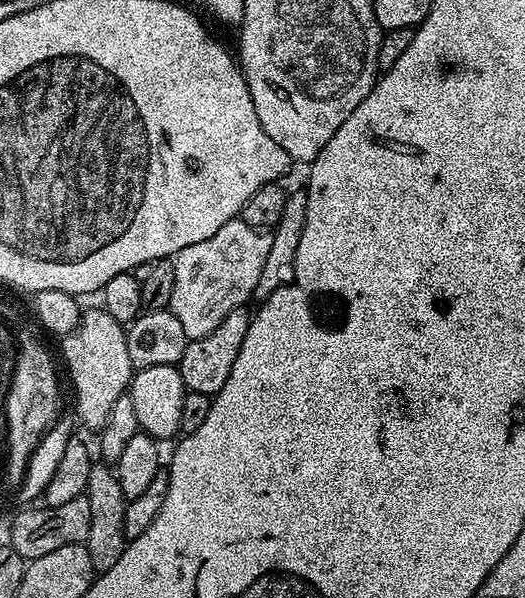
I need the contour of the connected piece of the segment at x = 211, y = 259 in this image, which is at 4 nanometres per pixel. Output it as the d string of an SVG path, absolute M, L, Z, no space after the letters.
M236 217L221 225L213 237L197 241L197 245L189 245L173 256L175 272L169 310L181 321L188 340L213 333L233 309L244 306L246 299L254 296L265 257L269 257L270 244L270 230L254 227L242 217Z

